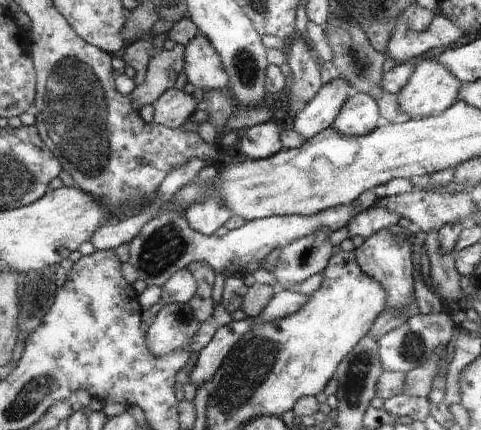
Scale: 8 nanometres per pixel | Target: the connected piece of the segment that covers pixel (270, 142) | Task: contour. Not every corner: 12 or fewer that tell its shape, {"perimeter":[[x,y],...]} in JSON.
{"perimeter":[[272,119],[245,127],[239,150],[264,159],[282,149],[281,126]]}

